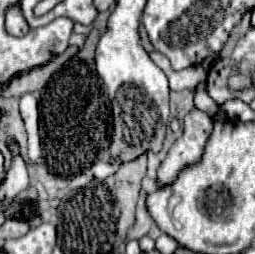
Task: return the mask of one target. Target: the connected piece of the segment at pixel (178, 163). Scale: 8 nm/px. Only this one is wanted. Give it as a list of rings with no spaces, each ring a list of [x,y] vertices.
[[[192,109],[182,123],[182,135],[176,139],[172,149],[168,151],[166,159],[162,161],[158,173],[156,173],[156,185],[166,187],[170,185],[178,173],[194,163],[200,163],[206,141],[212,131],[212,117],[204,111]]]

